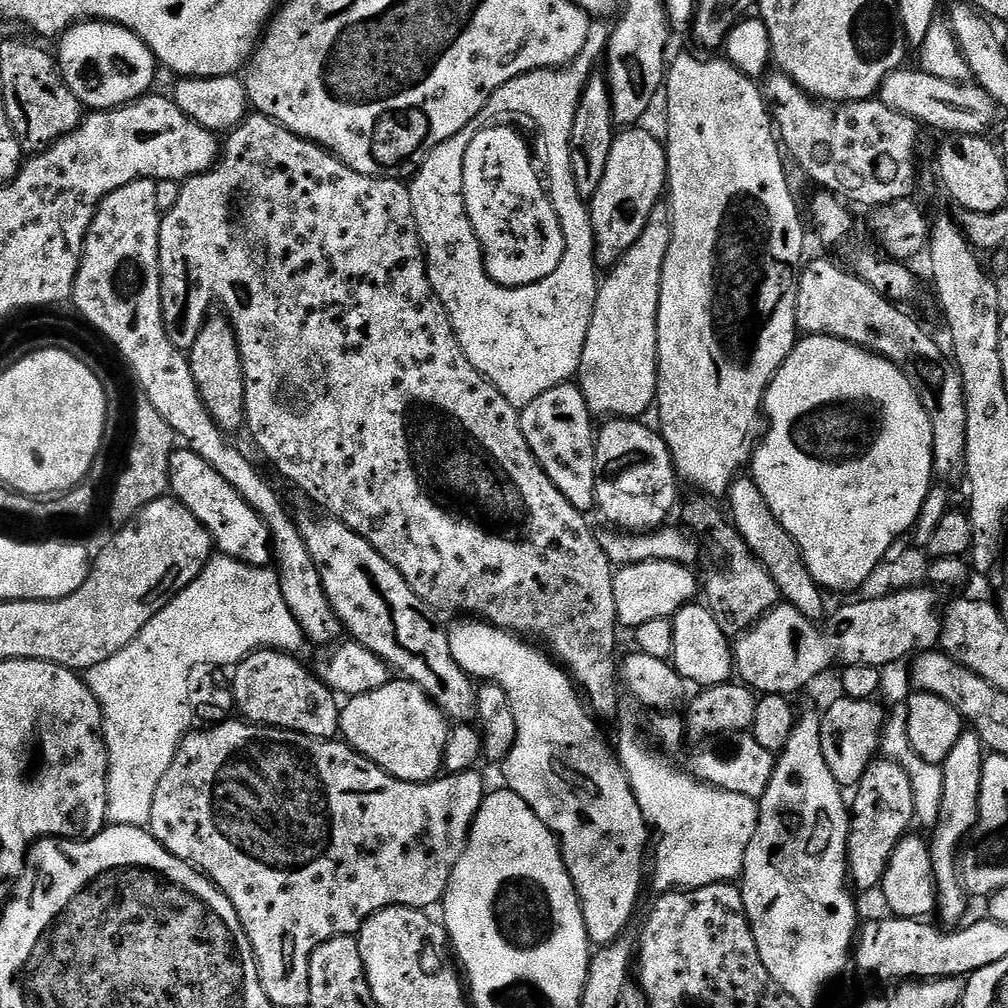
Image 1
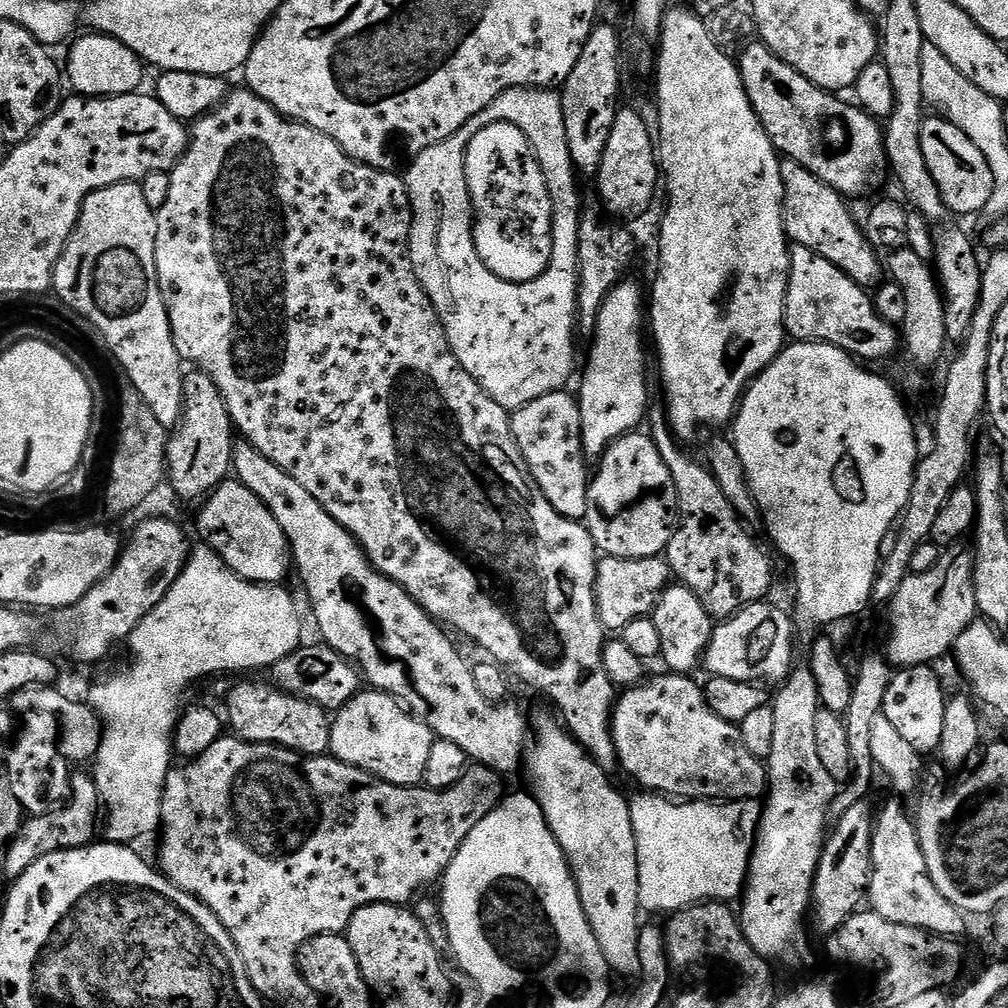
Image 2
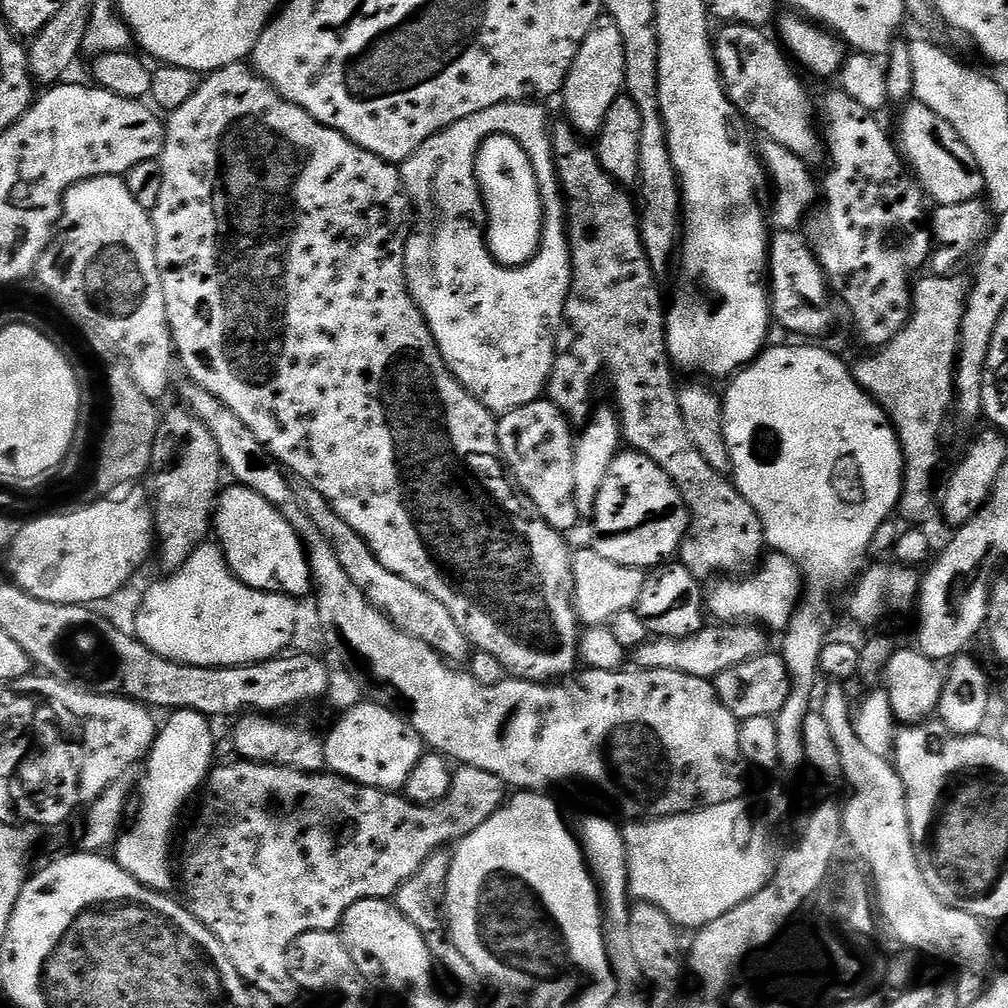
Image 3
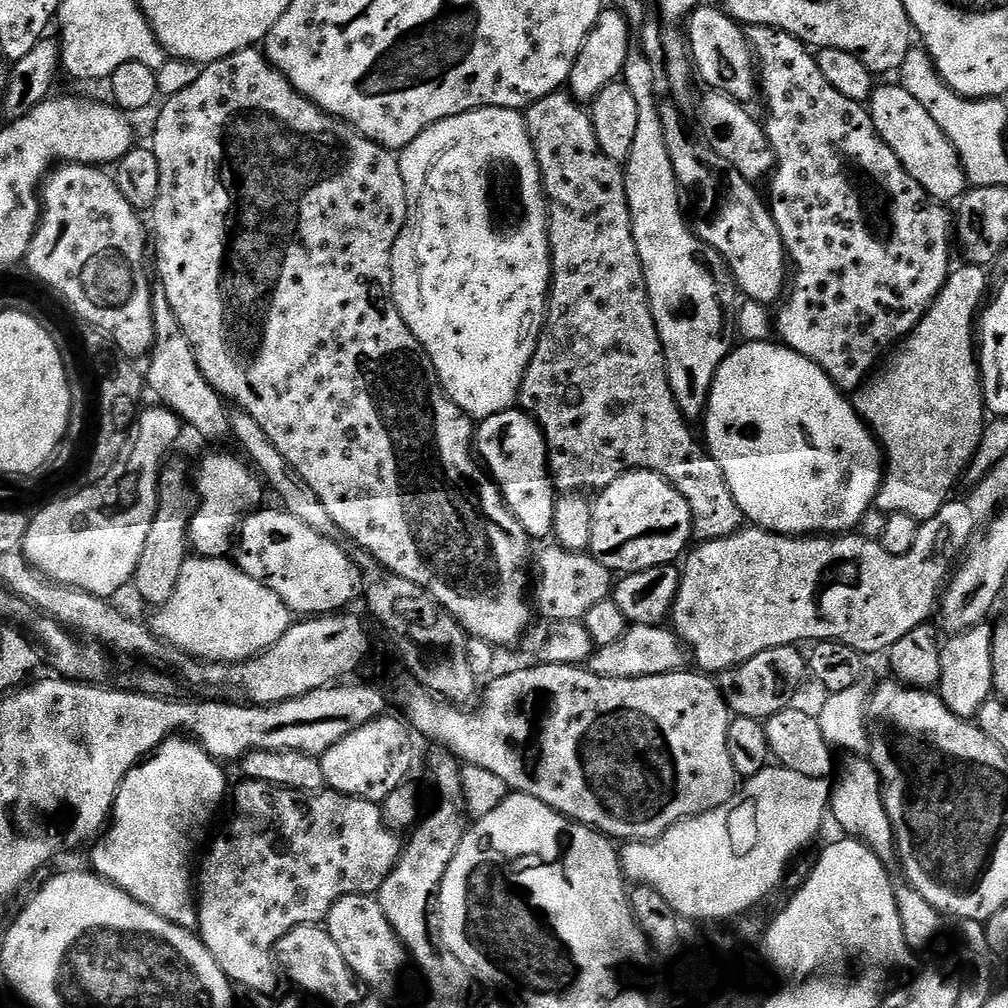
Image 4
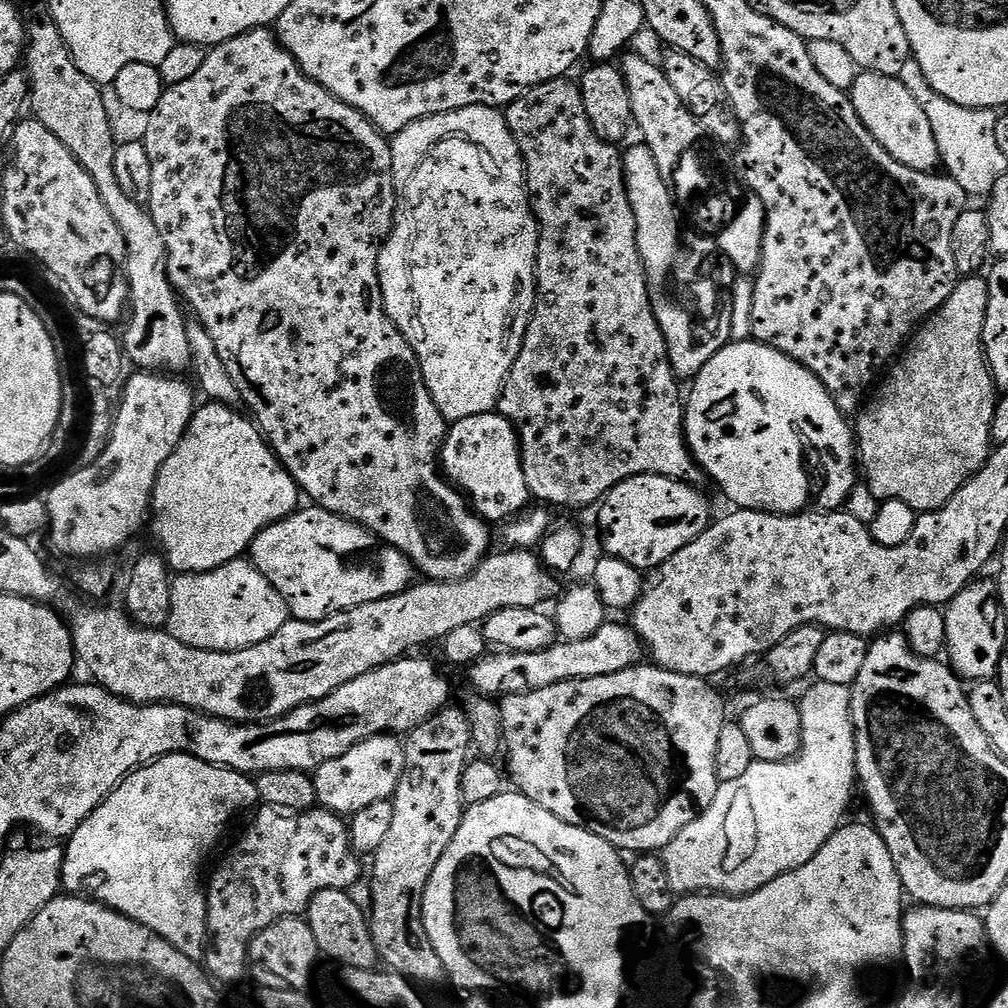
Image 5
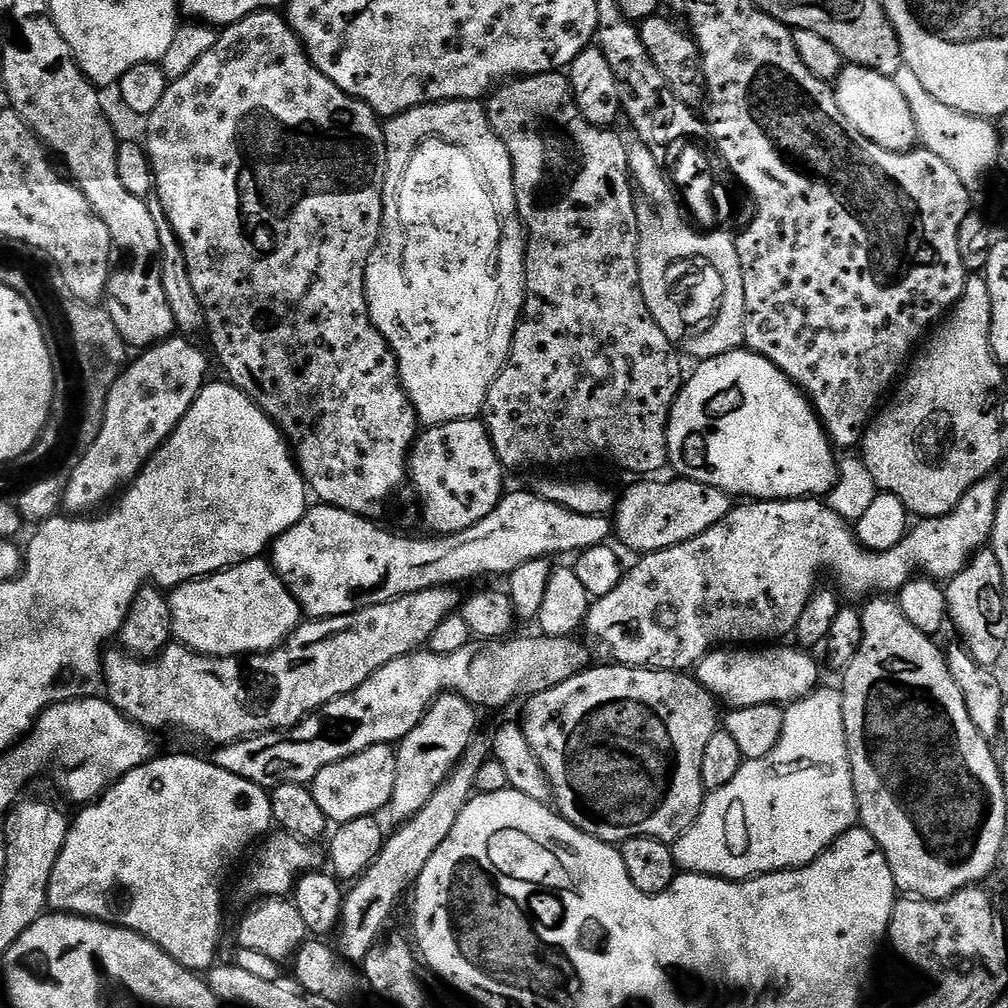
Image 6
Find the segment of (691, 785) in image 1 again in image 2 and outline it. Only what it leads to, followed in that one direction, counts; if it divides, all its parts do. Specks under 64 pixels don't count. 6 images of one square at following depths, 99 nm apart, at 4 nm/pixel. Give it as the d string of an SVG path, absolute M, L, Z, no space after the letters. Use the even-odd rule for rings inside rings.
M640 794L637 800L631 801L632 825L636 835L636 853L638 854L638 898L641 909L648 912L664 912L671 914L681 912L684 908L689 908L692 904L703 904L705 902L732 902L732 899L739 897L746 887L748 878L748 861L746 848L744 852L744 840L740 837L740 808L736 802L713 802L710 800L684 800L681 802L676 798L669 798L663 794Z

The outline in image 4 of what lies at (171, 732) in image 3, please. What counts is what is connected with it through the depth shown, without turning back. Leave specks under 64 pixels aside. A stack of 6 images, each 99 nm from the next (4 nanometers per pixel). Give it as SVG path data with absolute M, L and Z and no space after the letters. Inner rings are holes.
M169 738L143 762L130 769L116 795L110 823L103 833L104 841L92 852L91 871L103 880L118 886L130 898L142 906L154 910L170 922L182 928L195 929L196 901L194 895L194 872L188 869L192 860L192 847L200 831L212 820L216 807L225 803L230 783L224 777L219 763L212 755L191 738Z

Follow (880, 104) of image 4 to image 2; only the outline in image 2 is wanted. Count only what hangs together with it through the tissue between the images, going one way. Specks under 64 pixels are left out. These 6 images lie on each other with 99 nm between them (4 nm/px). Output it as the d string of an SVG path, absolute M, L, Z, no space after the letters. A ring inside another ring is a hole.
M943 118L925 119L920 137L926 164L930 166L930 174L934 174L934 182L938 182L938 188L942 190L949 213L957 212L960 216L983 213L986 202L990 202L994 194L994 174L990 174L990 162L982 158L982 150L978 150L958 126Z

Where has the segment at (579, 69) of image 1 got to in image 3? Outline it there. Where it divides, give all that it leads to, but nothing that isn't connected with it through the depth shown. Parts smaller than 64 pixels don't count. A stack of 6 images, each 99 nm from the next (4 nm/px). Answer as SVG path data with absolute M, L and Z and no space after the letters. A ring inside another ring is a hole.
M509 102L507 104L499 104L498 106L490 106L490 110L478 110L478 114L470 114L470 118L462 118L458 122L454 122L450 126L446 126L446 130L442 130L438 135L427 139L426 142L422 142L422 146L418 146L418 150L414 150L412 157L409 160L403 161L402 164L404 186L410 195L414 209L414 231L408 238L406 254L404 255L404 273L408 279L408 289L414 298L414 302L419 306L420 312L424 316L424 321L432 329L432 336L436 340L438 347L440 347L442 358L446 362L446 366L454 374L454 378L471 396L478 398L478 402L482 402L482 406L489 408L493 414L503 414L514 410L518 406L526 406L545 395L548 387L548 375L552 373L554 358L556 357L554 325L561 319L564 313L564 303L568 300L568 290L572 281L572 259L570 258L570 250L568 249L568 218L564 211L564 194L558 190L556 165L552 162L550 123L548 124L547 114L540 112L540 108L536 104L539 103ZM496 133L507 133L521 144L526 154L532 160L533 170L536 172L536 179L542 185L543 195L548 198L553 195L552 205L549 203L546 208L546 219L541 230L540 248L527 264L523 264L520 267L504 267L499 264L489 252L488 242L485 240L485 206L481 199L480 187L476 181L475 164L480 145L484 140Z

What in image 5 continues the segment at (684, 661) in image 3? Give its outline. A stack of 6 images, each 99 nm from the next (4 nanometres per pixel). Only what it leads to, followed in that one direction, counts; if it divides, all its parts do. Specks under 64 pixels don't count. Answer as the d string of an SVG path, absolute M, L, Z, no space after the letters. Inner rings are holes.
M605 622L590 638L581 640L561 639L546 650L537 652L509 652L496 650L485 654L471 665L472 684L477 693L489 698L517 696L523 692L542 690L567 680L602 678L606 674L618 674L627 668L635 668L645 659L646 649L640 637L627 623Z

